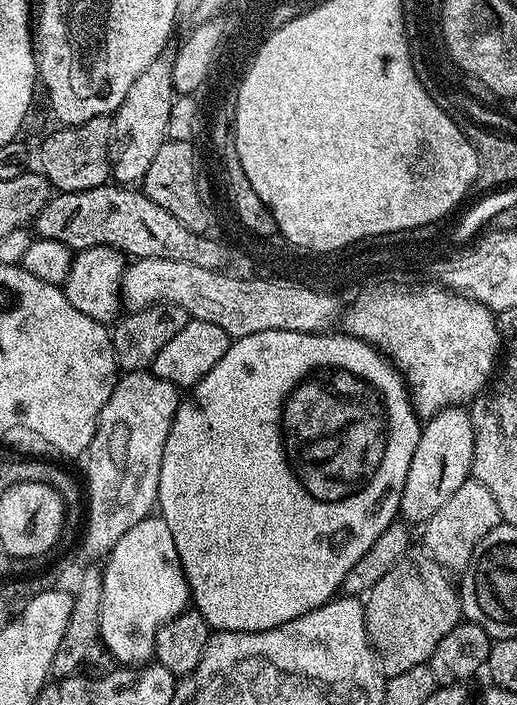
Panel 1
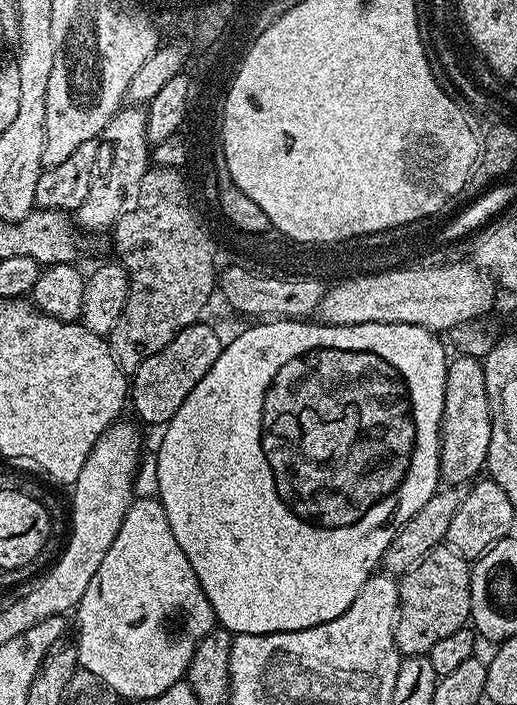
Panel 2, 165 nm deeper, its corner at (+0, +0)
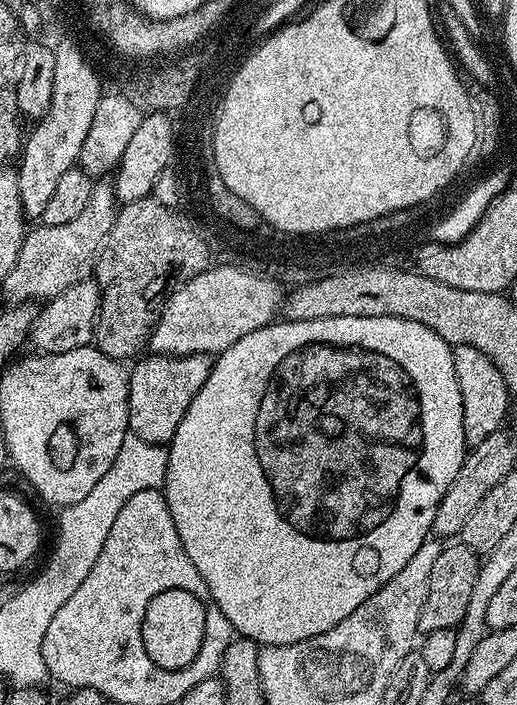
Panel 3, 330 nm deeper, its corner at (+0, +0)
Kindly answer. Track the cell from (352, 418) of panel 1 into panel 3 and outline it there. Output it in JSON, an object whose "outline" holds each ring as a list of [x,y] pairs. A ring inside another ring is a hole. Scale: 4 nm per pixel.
{"outline":[[[387,316],[386,318],[326,318],[325,320],[286,320],[268,324],[265,328],[254,330],[246,334],[246,338],[238,338],[234,346],[230,346],[226,351],[219,353],[212,361],[210,378],[202,382],[202,390],[194,394],[194,402],[190,402],[190,410],[186,410],[186,418],[178,422],[178,430],[174,438],[167,444],[168,461],[166,462],[166,478],[162,489],[166,502],[170,506],[170,518],[174,518],[174,526],[178,530],[178,538],[182,538],[182,546],[186,546],[186,554],[190,554],[190,562],[198,566],[198,574],[206,582],[218,610],[226,614],[226,618],[231,622],[233,629],[241,637],[255,640],[258,645],[273,644],[274,646],[286,646],[294,642],[302,642],[306,638],[314,638],[342,622],[342,618],[350,618],[366,598],[373,596],[380,587],[414,554],[418,554],[418,546],[422,546],[425,540],[429,539],[432,532],[432,523],[438,514],[438,506],[442,498],[448,492],[450,482],[460,473],[460,467],[466,455],[466,445],[464,442],[464,431],[462,430],[462,394],[458,390],[458,378],[454,374],[454,362],[452,361],[452,348],[434,330],[422,326],[418,322],[410,322],[406,318],[397,316]]]}

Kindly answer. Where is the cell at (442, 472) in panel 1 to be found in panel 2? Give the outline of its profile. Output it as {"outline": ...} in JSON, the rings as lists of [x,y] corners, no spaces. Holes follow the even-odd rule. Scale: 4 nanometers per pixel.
{"outline":[[[457,355],[448,362],[444,414],[440,423],[440,479],[445,485],[467,485],[485,471],[491,433],[492,411],[486,394],[483,363],[472,356]]]}

